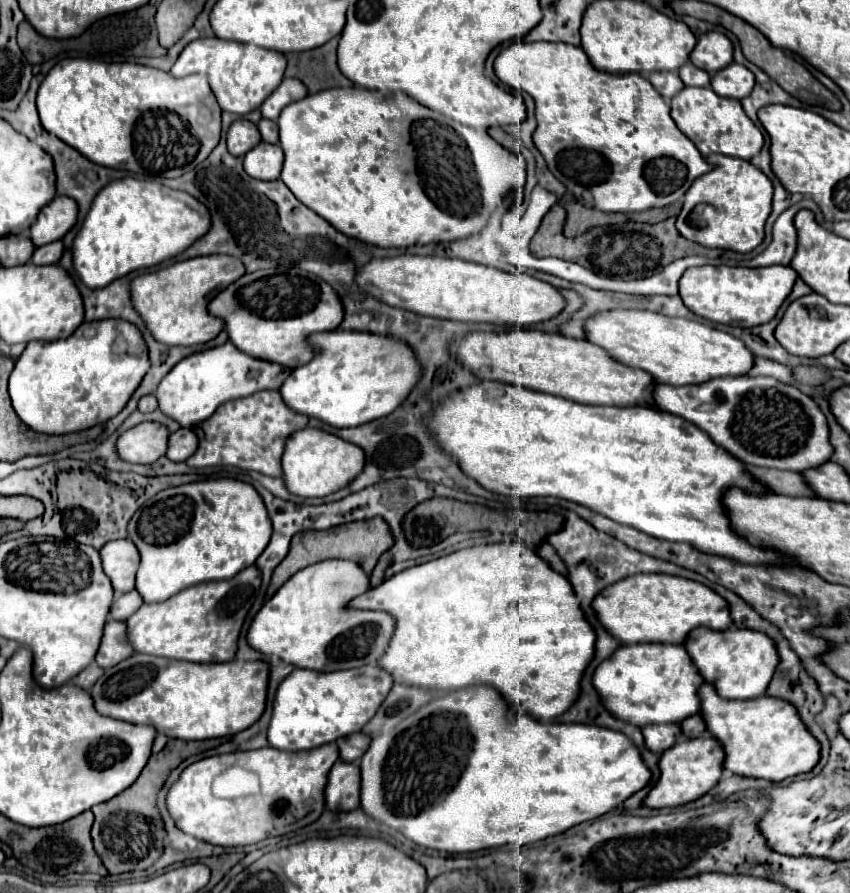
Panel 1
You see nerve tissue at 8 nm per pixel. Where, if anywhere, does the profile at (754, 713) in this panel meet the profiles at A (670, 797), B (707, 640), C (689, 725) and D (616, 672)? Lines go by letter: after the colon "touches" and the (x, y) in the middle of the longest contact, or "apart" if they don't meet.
A: touches (722, 747)
B: touches (728, 698)
C: touches (704, 722)
D: touches (699, 697)

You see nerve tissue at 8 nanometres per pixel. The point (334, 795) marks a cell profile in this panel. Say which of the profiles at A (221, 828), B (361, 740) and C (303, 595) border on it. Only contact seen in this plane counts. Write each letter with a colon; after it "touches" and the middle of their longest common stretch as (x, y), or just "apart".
A: touches (327, 783)
B: touches (348, 761)
C: apart

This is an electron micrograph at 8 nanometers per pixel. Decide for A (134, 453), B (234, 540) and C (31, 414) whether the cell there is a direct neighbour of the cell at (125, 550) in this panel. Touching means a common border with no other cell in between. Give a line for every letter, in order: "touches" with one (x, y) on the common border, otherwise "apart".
A: apart
B: touches (139, 559)
C: apart

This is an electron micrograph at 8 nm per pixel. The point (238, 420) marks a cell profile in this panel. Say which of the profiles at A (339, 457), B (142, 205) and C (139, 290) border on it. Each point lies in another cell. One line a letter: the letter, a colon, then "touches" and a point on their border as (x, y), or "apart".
A: touches (285, 445)
B: apart
C: apart

